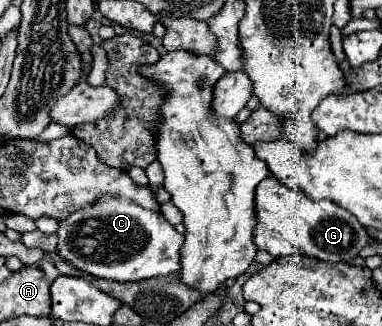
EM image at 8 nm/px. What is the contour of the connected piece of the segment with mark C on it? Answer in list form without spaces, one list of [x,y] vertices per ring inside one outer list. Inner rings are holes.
[[[103,197],[91,207],[75,211],[61,221],[57,235],[57,253],[73,267],[99,279],[139,281],[179,271],[179,249],[183,245],[183,235],[179,235],[161,213],[149,213],[149,209],[121,197]]]

